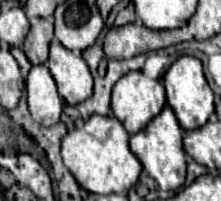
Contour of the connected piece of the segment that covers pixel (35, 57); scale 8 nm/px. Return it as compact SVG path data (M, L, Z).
M53 17L35 19L29 35L23 43L23 51L33 65L45 63L49 59L49 43L53 39Z

